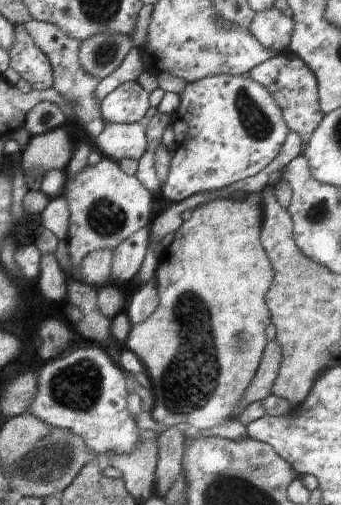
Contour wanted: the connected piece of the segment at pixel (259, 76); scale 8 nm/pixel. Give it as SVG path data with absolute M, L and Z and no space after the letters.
M286 50L257 65L249 75L253 81L265 85L271 91L273 99L283 111L283 118L289 131L299 133L302 145L305 147L311 134L317 129L325 115L321 111L321 104L318 101L318 84L311 69L299 57Z

